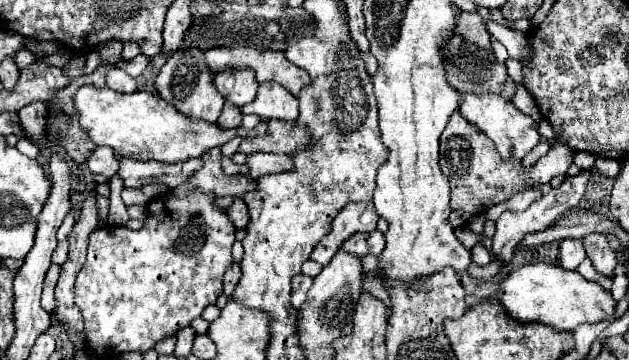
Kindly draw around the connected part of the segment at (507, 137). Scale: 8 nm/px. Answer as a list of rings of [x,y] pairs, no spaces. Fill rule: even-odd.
[[[464,93],[462,95],[460,113],[470,123],[474,123],[482,133],[486,133],[494,141],[500,157],[504,157],[504,159],[508,159],[508,157],[522,159],[540,141],[536,121],[532,117],[520,113],[512,103],[506,103],[500,95],[474,95],[474,93]]]

